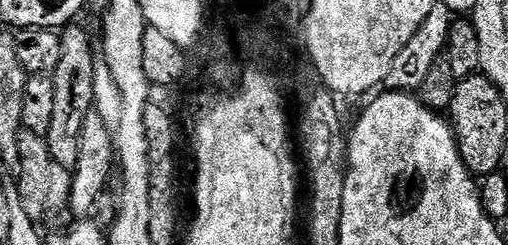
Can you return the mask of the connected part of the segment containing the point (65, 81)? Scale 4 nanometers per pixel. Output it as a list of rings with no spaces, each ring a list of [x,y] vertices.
[[[69,26],[61,32],[63,55],[59,66],[52,72],[55,86],[55,111],[51,117],[51,130],[44,136],[53,162],[72,170],[79,162],[79,138],[83,134],[83,122],[94,111],[93,87],[98,57],[93,57],[93,40],[85,28]]]

